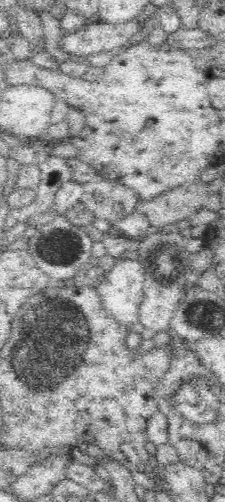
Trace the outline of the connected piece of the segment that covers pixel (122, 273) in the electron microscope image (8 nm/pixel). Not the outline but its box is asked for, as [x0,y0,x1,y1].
[96,258,144,324]

